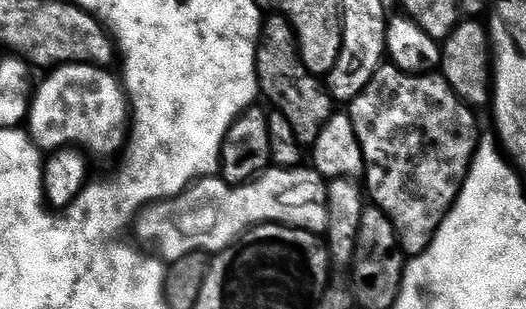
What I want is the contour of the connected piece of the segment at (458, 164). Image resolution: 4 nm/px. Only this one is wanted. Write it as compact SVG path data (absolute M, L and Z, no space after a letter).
M388 62L375 70L371 82L367 82L367 86L363 86L361 93L348 105L347 113L354 124L355 137L365 160L364 191L372 207L387 214L397 235L397 246L406 257L423 254L423 250L431 246L431 238L435 238L437 227L457 201L479 139L473 112L470 105L453 93L444 76L412 76Z

